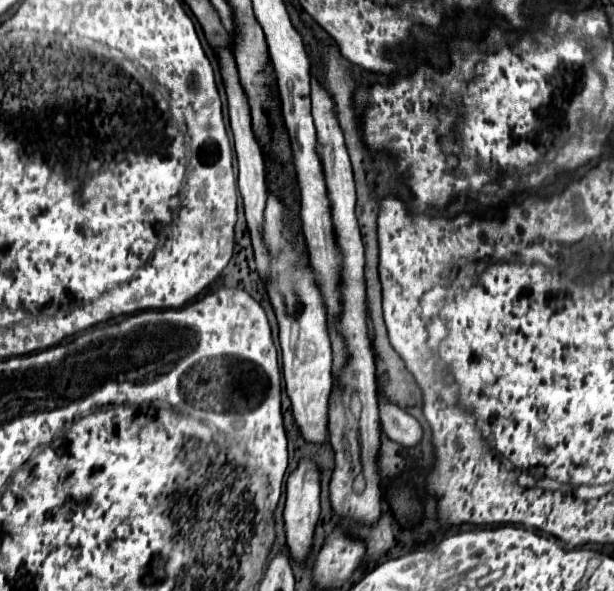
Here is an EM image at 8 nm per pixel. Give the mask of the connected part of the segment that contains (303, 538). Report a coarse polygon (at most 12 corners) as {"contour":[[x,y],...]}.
{"contour":[[302,459],[286,481],[290,555],[304,561],[320,515],[320,469]]}

